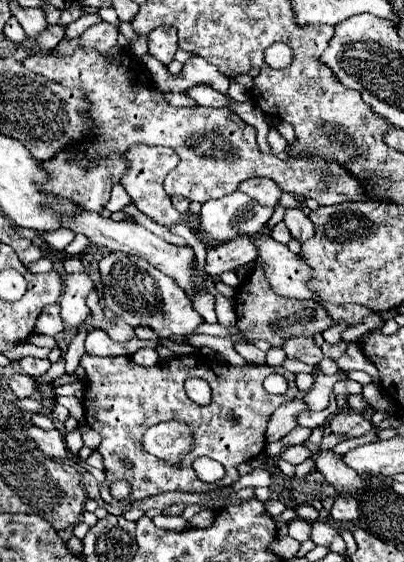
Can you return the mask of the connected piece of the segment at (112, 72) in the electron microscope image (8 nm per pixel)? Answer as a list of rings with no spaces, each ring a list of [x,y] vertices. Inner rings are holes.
[[[98,23],[76,41],[62,39],[58,43],[58,57],[34,55],[22,61],[34,73],[60,81],[66,87],[80,87],[88,93],[88,101],[92,105],[90,113],[98,123],[100,155],[112,157],[112,153],[120,153],[136,143],[168,145],[178,153],[180,165],[164,179],[164,191],[170,197],[182,195],[196,203],[230,195],[238,191],[242,181],[252,177],[274,179],[282,191],[312,197],[318,205],[376,199],[368,197],[360,179],[352,177],[352,173],[336,161],[324,161],[322,157],[288,157],[282,161],[260,153],[256,145],[256,129],[240,121],[240,117],[228,109],[178,109],[168,105],[142,73],[144,67],[138,57],[118,47],[116,39],[118,29],[114,25]],[[104,53],[110,53],[112,57],[104,59]]]

